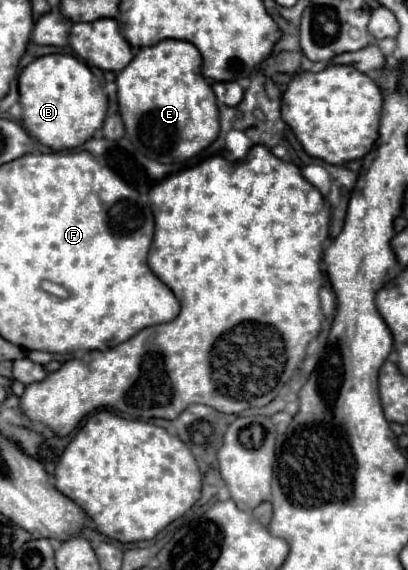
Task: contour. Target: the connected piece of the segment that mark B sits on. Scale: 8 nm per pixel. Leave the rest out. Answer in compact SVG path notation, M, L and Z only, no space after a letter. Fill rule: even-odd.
M49 54L33 60L19 74L22 126L41 144L53 150L69 150L85 144L101 126L107 112L107 96L89 66L69 54Z

